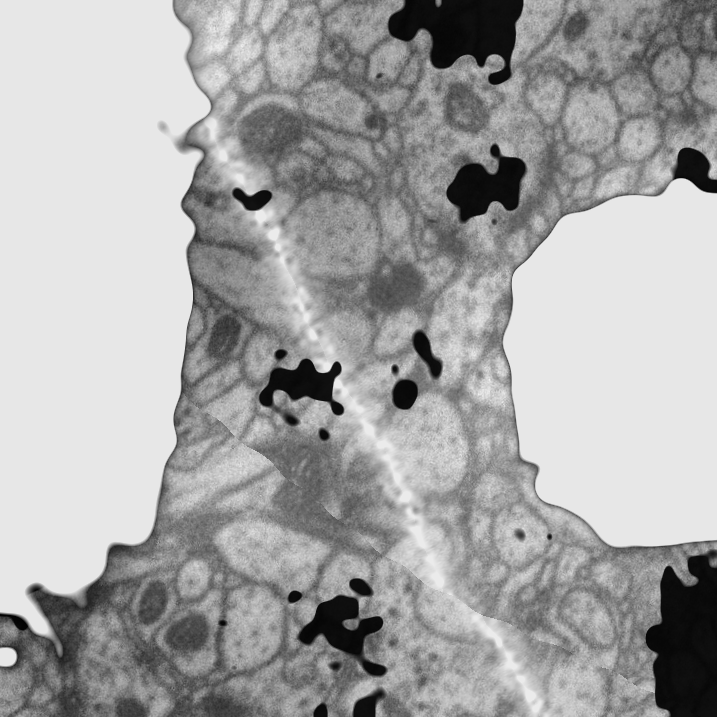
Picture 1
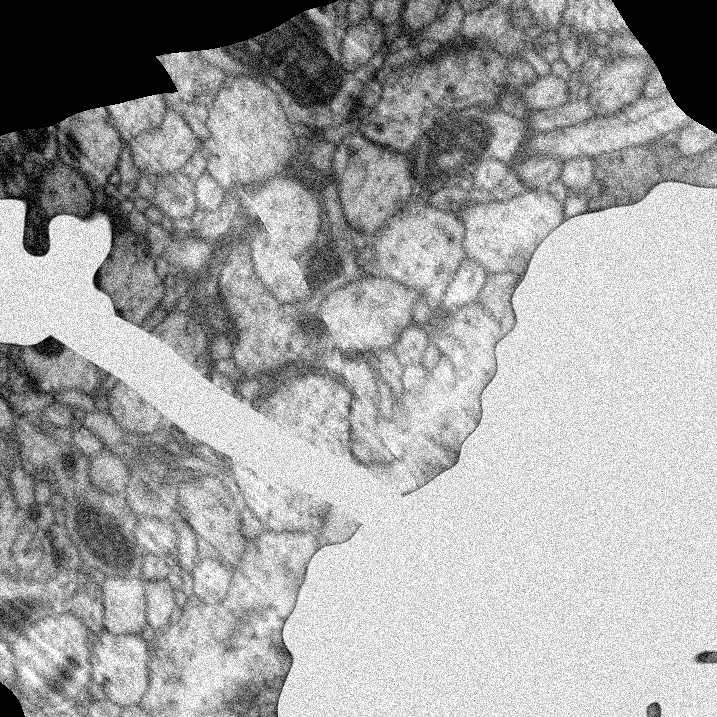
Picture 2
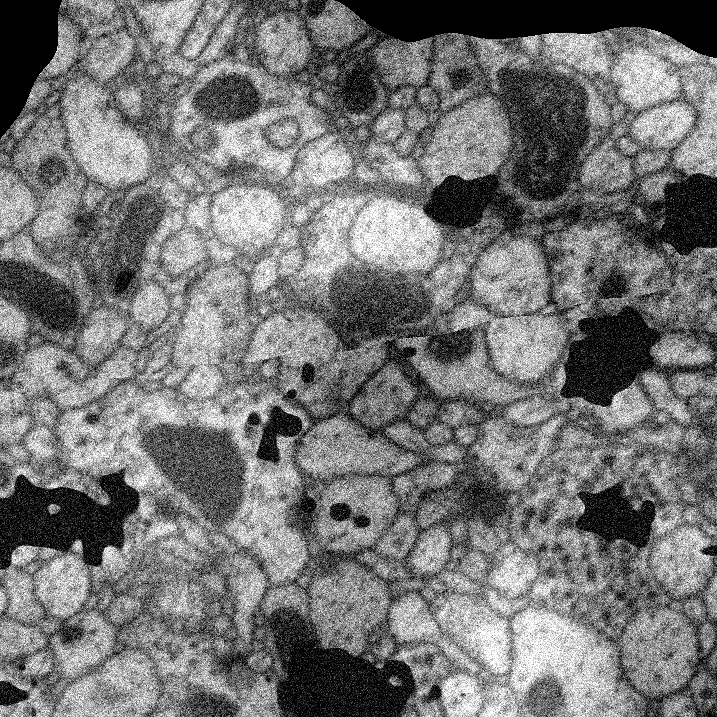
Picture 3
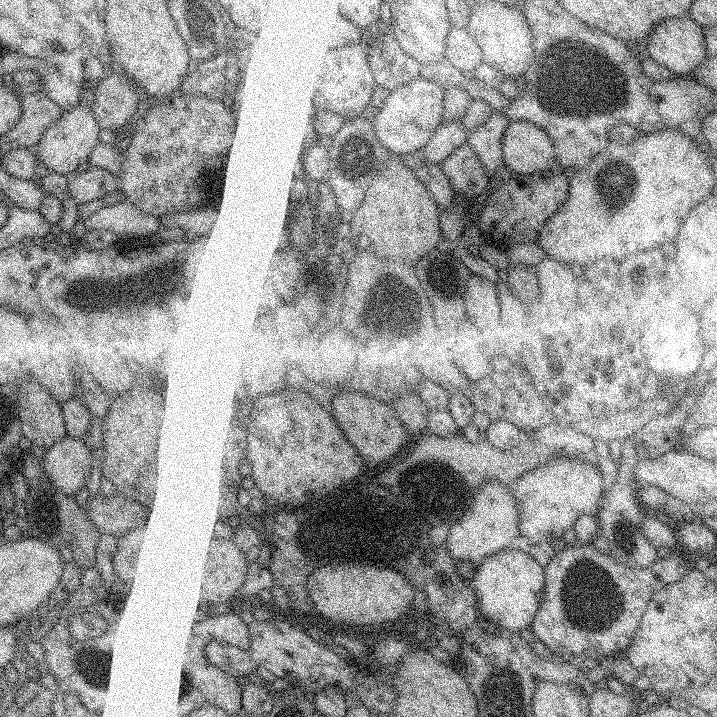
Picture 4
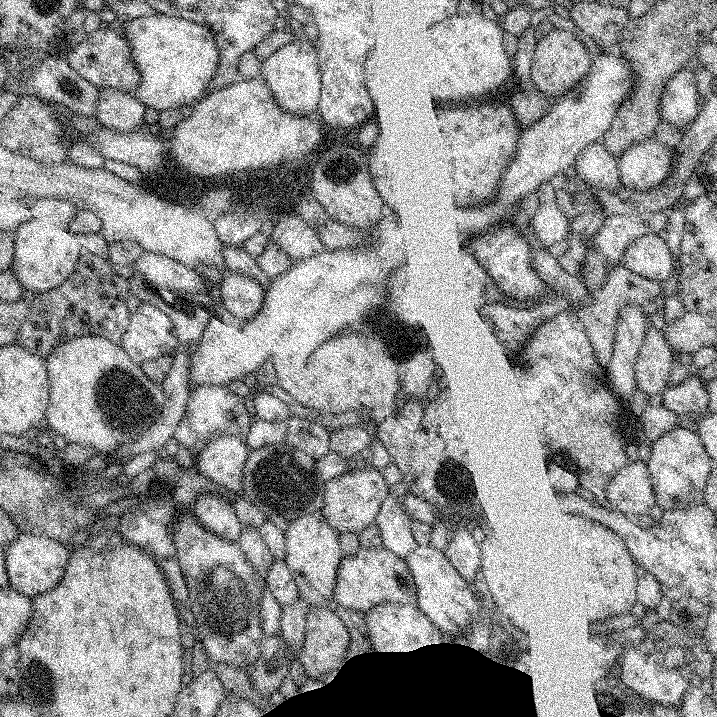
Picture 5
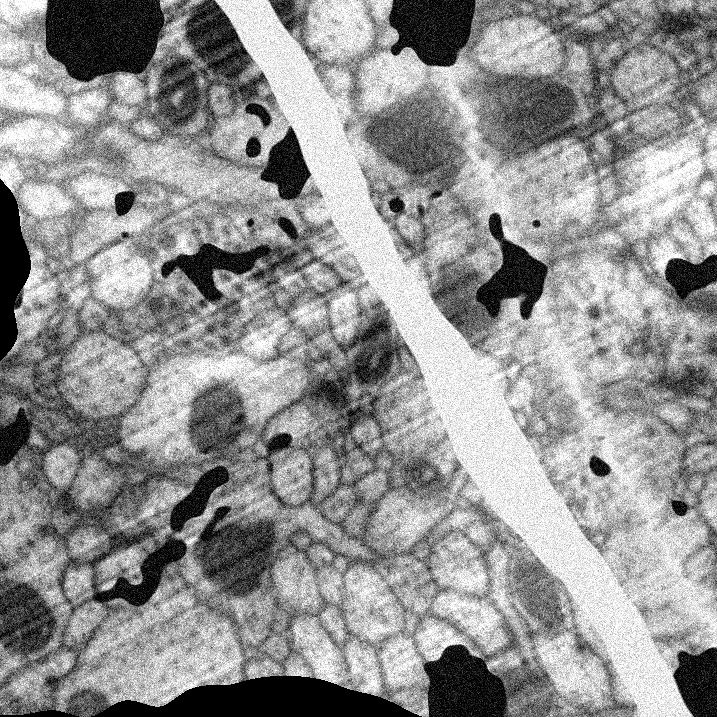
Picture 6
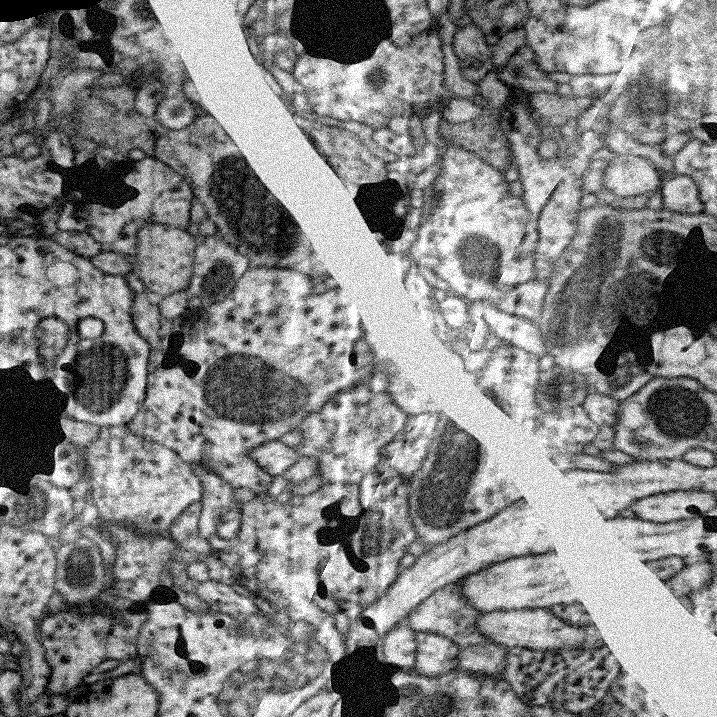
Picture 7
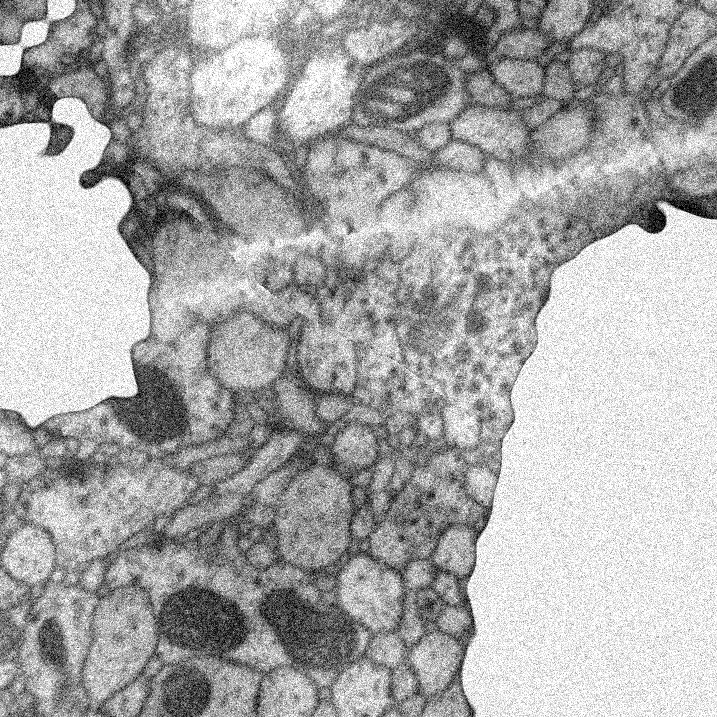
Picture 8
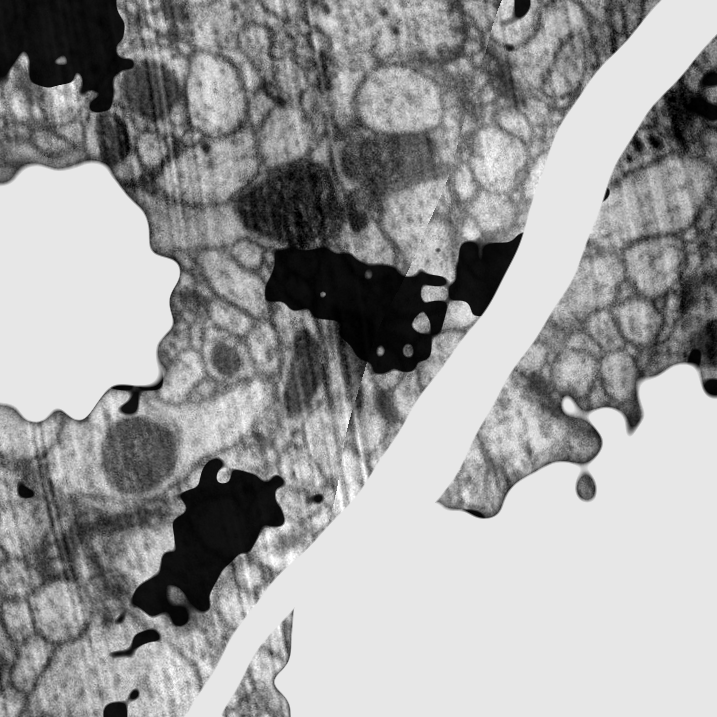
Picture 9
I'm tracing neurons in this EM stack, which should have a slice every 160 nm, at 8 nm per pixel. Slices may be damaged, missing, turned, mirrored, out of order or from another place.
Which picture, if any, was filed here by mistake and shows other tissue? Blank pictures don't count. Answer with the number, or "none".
7

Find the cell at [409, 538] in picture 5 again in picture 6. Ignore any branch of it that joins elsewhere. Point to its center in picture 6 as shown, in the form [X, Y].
[457, 565]

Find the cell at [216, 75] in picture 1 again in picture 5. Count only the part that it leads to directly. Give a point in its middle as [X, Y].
[212, 512]

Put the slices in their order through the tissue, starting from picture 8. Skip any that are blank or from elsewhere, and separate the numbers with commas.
8, 2, 3, 4, 6, 9, 1, 5

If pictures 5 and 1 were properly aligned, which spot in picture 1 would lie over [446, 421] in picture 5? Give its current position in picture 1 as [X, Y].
[433, 202]

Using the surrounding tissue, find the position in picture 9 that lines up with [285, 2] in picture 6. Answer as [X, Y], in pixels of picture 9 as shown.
[176, 79]

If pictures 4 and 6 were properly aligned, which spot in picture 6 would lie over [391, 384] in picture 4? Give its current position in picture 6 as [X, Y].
[451, 241]

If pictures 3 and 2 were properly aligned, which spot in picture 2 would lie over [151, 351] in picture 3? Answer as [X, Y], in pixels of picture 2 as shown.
[169, 563]

